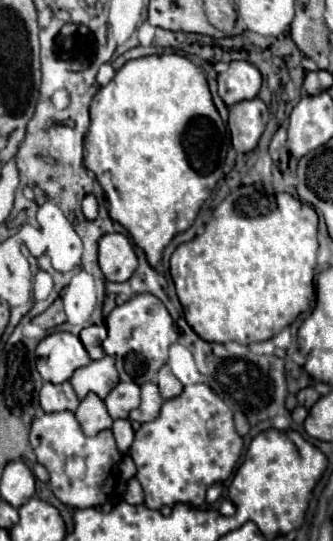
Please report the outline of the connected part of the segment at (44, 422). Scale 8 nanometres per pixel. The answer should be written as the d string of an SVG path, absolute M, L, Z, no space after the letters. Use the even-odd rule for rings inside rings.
M58 411L58 413L40 413L32 421L30 429L30 445L36 453L36 459L40 465L46 467L50 475L50 489L52 493L68 507L84 509L84 507L100 507L106 503L108 495L116 489L118 481L118 465L122 461L122 453L116 447L112 431L100 431L94 437L88 437L82 433L80 423L74 419L72 411ZM78 455L86 461L86 475L84 479L70 481L64 473L64 463L68 457Z

